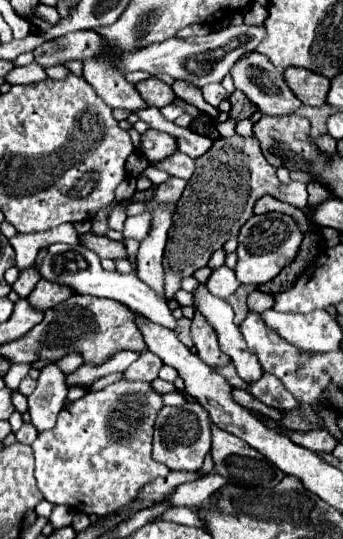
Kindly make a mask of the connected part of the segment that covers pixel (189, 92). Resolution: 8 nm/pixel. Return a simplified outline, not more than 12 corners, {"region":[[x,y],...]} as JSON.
{"region":[[177,80],[173,90],[177,96],[217,120],[219,110],[211,108],[201,90],[189,82]]}

